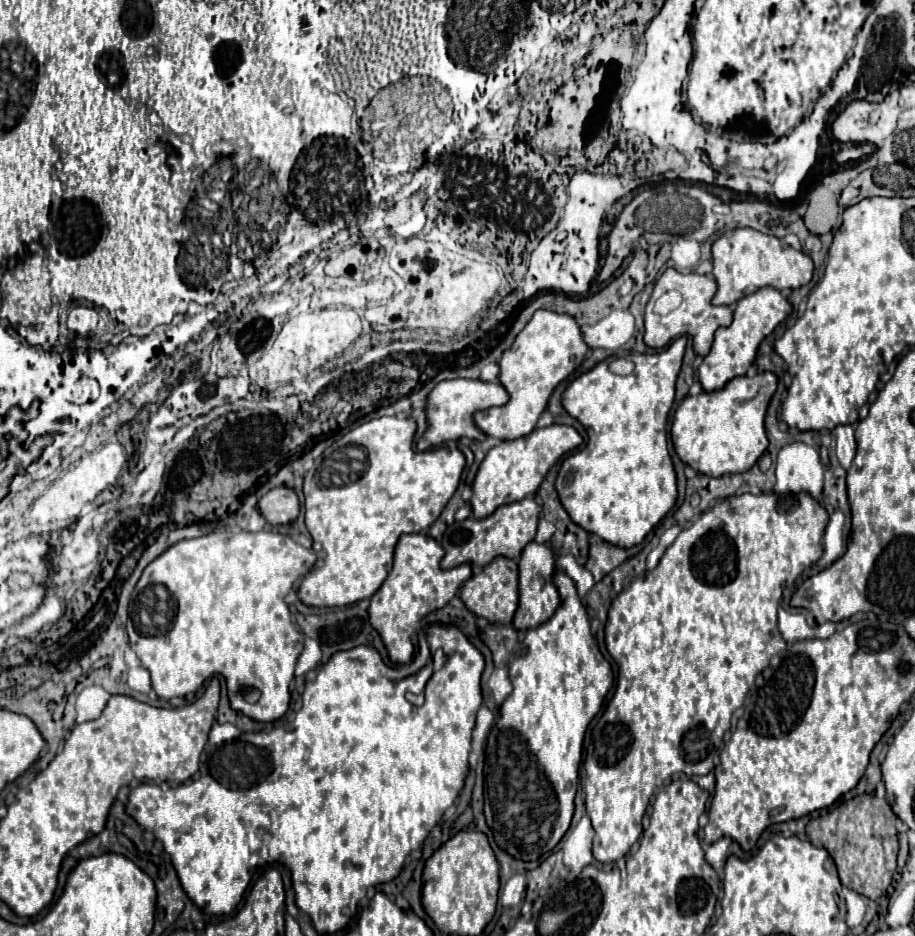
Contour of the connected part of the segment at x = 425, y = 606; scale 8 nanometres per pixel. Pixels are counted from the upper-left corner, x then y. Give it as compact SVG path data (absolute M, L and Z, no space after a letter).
M410 533L402 535L396 549L394 549L394 567L388 573L382 587L372 595L368 615L370 625L380 633L388 657L392 663L408 663L414 653L412 633L420 619L444 607L458 591L458 587L470 579L472 571L470 565L460 565L454 569L440 569L440 561L444 557L444 549L436 545L436 541L426 533Z

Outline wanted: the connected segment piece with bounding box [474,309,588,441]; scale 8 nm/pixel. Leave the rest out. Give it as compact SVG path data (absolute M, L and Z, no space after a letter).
M546 309L536 311L528 325L514 339L512 347L508 347L498 361L498 379L510 395L508 403L474 413L476 427L484 435L496 437L500 441L518 439L534 431L538 417L546 411L552 391L582 365L586 351L588 345L582 339L578 323L570 315L560 315Z

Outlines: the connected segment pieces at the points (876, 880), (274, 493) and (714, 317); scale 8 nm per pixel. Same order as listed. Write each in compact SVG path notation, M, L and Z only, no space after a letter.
M862 799L842 801L834 809L820 817L810 819L806 825L806 835L818 847L824 847L838 867L838 875L844 887L866 895L868 899L880 899L892 881L898 855L896 837L896 813L888 803L866 803Z
M276 487L270 489L260 501L258 501L260 513L266 517L272 525L286 525L292 523L298 517L300 503L290 487Z
M666 269L662 273L662 277L656 281L654 285L654 293L666 293L666 291L680 291L682 293L682 303L678 309L670 311L668 315L656 315L652 309L652 303L646 305L646 315L644 315L644 323L646 323L646 333L644 333L644 343L648 347L656 347L662 349L666 347L672 339L680 337L680 335L692 335L694 341L694 351L698 355L708 355L712 339L714 339L714 331L718 327L728 327L732 323L732 309L730 307L716 307L712 305L712 297L716 293L716 281L710 275L698 275L698 273L680 273L676 269Z

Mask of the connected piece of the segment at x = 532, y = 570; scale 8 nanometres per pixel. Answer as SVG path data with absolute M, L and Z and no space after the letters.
M534 541L528 543L528 547L522 551L522 557L518 561L518 569L520 569L520 605L516 609L512 625L514 629L526 631L548 621L560 603L558 589L552 583L552 573L556 569L552 547L548 543L534 543Z

